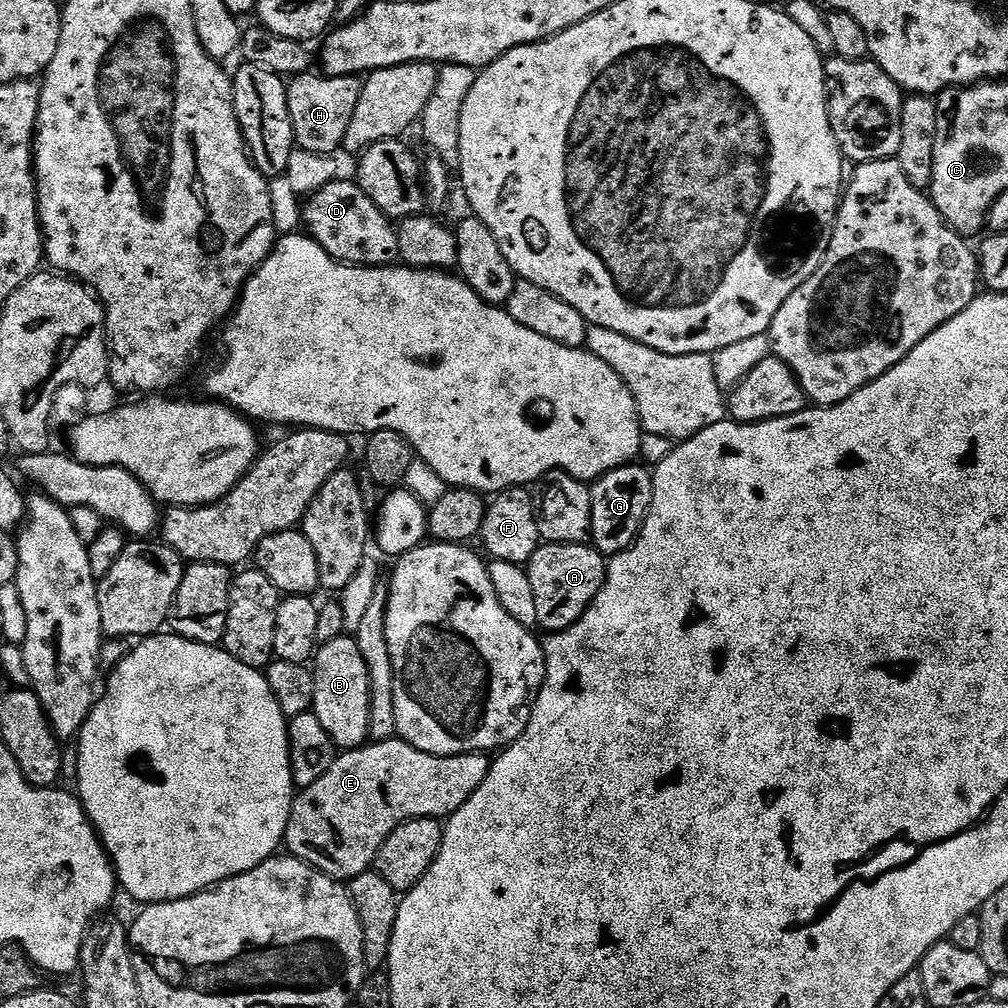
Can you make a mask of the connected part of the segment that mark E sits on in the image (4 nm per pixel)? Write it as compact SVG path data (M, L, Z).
M402 739L377 740L358 748L341 751L335 762L314 782L314 786L301 788L295 793L290 822L284 835L284 844L291 855L324 872L334 880L347 882L358 874L369 871L376 863L376 855L386 838L402 822L414 818L447 818L467 802L470 794L486 782L492 760L483 752L461 756L435 756L426 754Z

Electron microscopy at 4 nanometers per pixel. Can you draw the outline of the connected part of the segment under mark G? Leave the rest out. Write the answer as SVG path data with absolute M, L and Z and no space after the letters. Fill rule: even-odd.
M640 462L624 464L621 468L615 468L600 477L591 485L592 490L592 538L591 543L606 558L617 556L625 552L636 543L636 537L640 535L644 519L648 517L648 511L652 505L652 472L644 469Z

